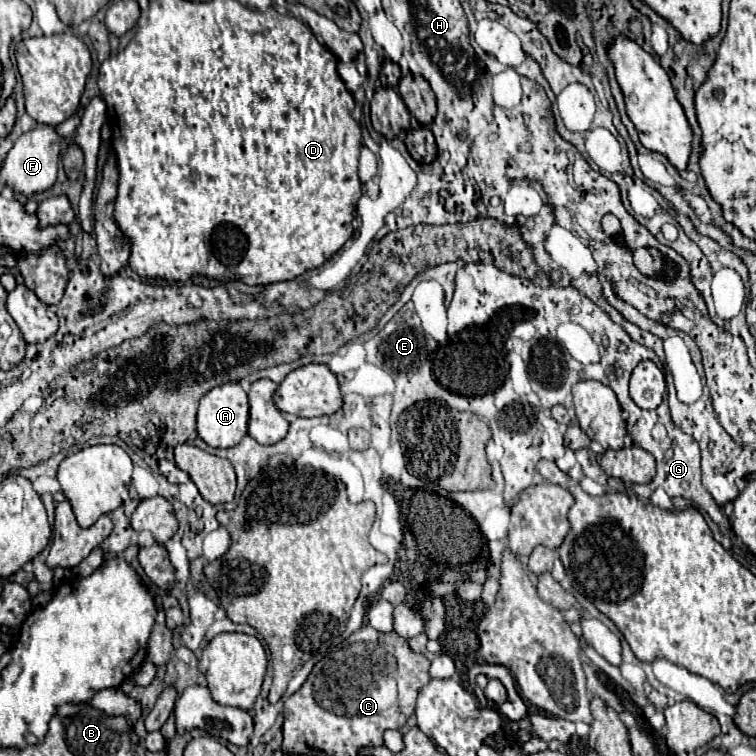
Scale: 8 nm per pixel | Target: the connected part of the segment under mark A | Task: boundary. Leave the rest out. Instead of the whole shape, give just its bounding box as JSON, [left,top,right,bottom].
[197,383,249,449]

